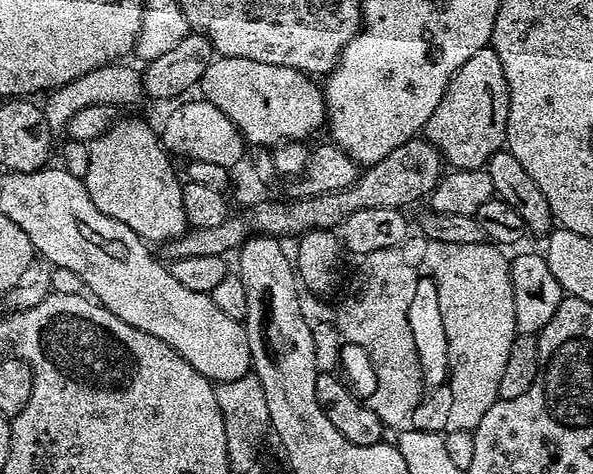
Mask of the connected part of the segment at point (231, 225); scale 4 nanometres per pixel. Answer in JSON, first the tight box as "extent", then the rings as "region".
{"extent":[162,135,445,262],"region":[[[416,135],[411,140],[401,143],[401,147],[393,147],[385,159],[366,166],[360,172],[358,179],[341,191],[329,191],[312,197],[297,197],[287,201],[265,201],[259,199],[250,208],[244,208],[241,213],[229,215],[217,227],[188,228],[180,237],[172,241],[162,242],[162,256],[168,262],[177,259],[189,259],[192,255],[217,255],[227,257],[232,251],[237,251],[247,240],[256,234],[265,237],[298,239],[304,233],[315,229],[334,230],[342,226],[343,220],[353,211],[361,211],[364,207],[393,207],[406,210],[407,205],[426,198],[435,190],[445,162],[439,152],[422,136]]]}

